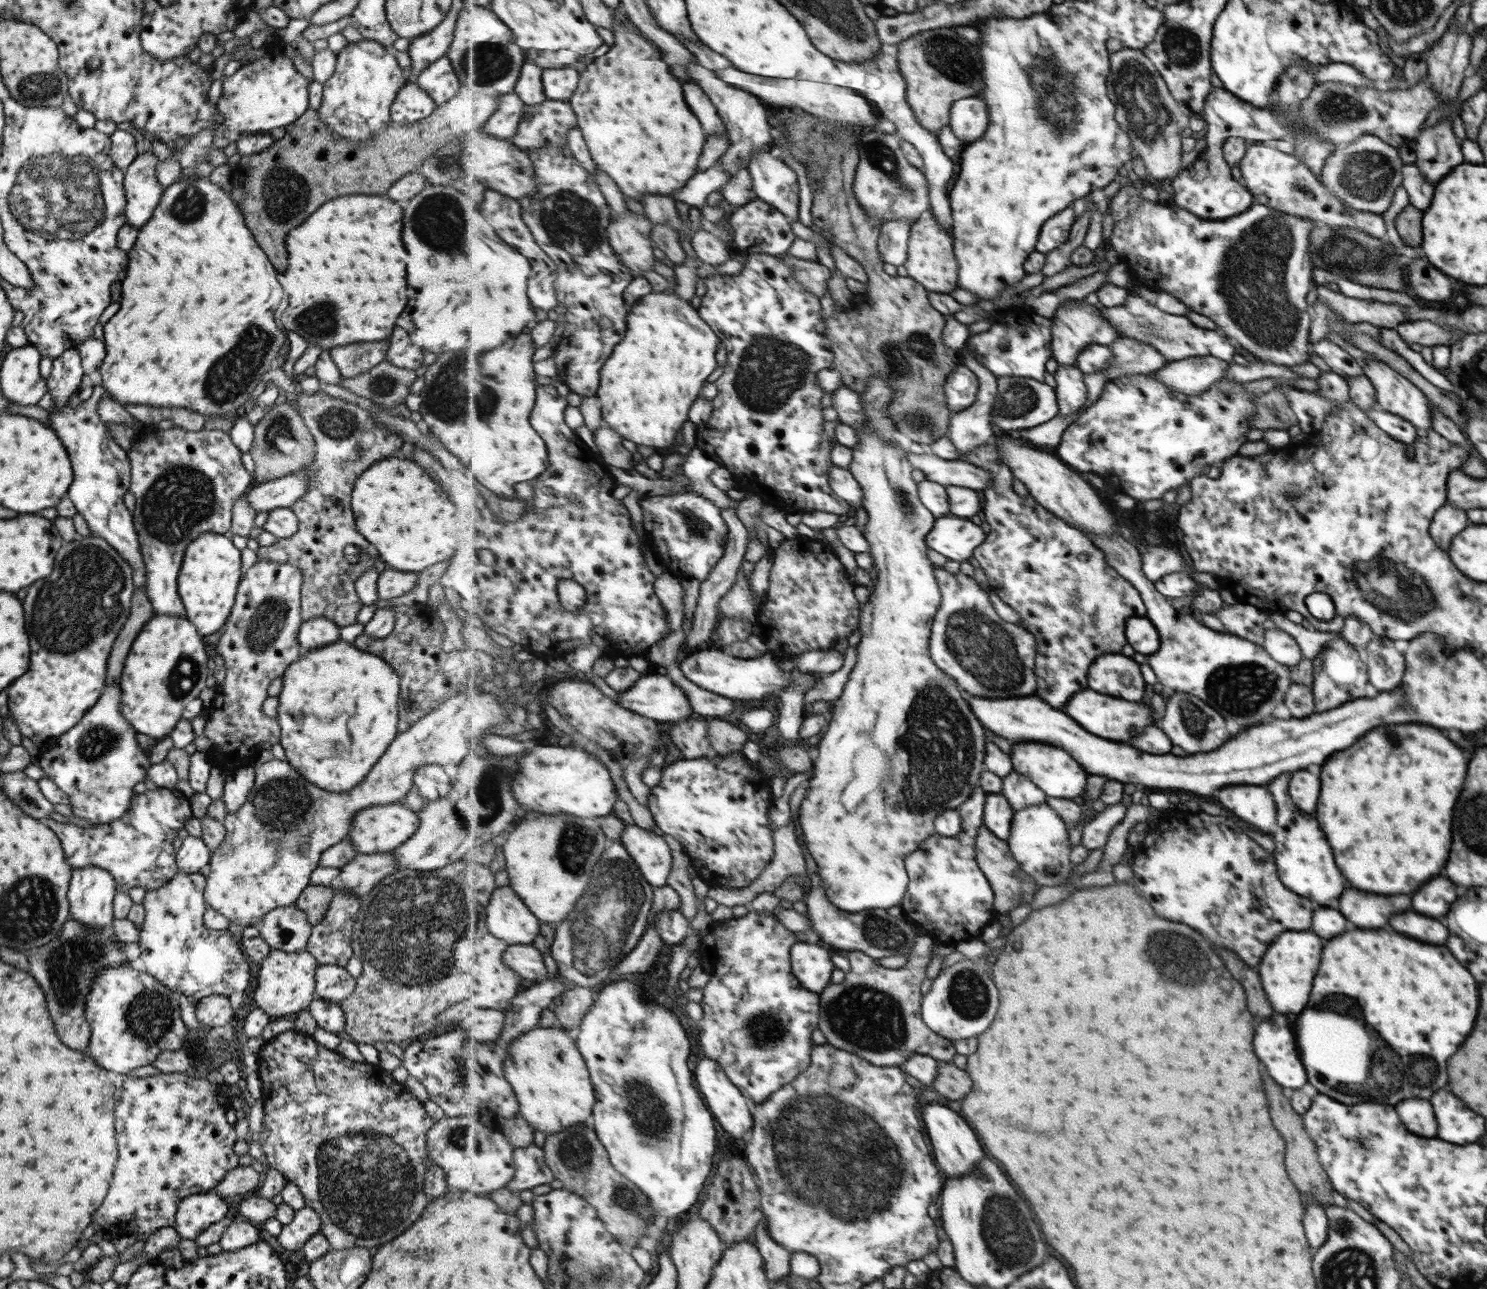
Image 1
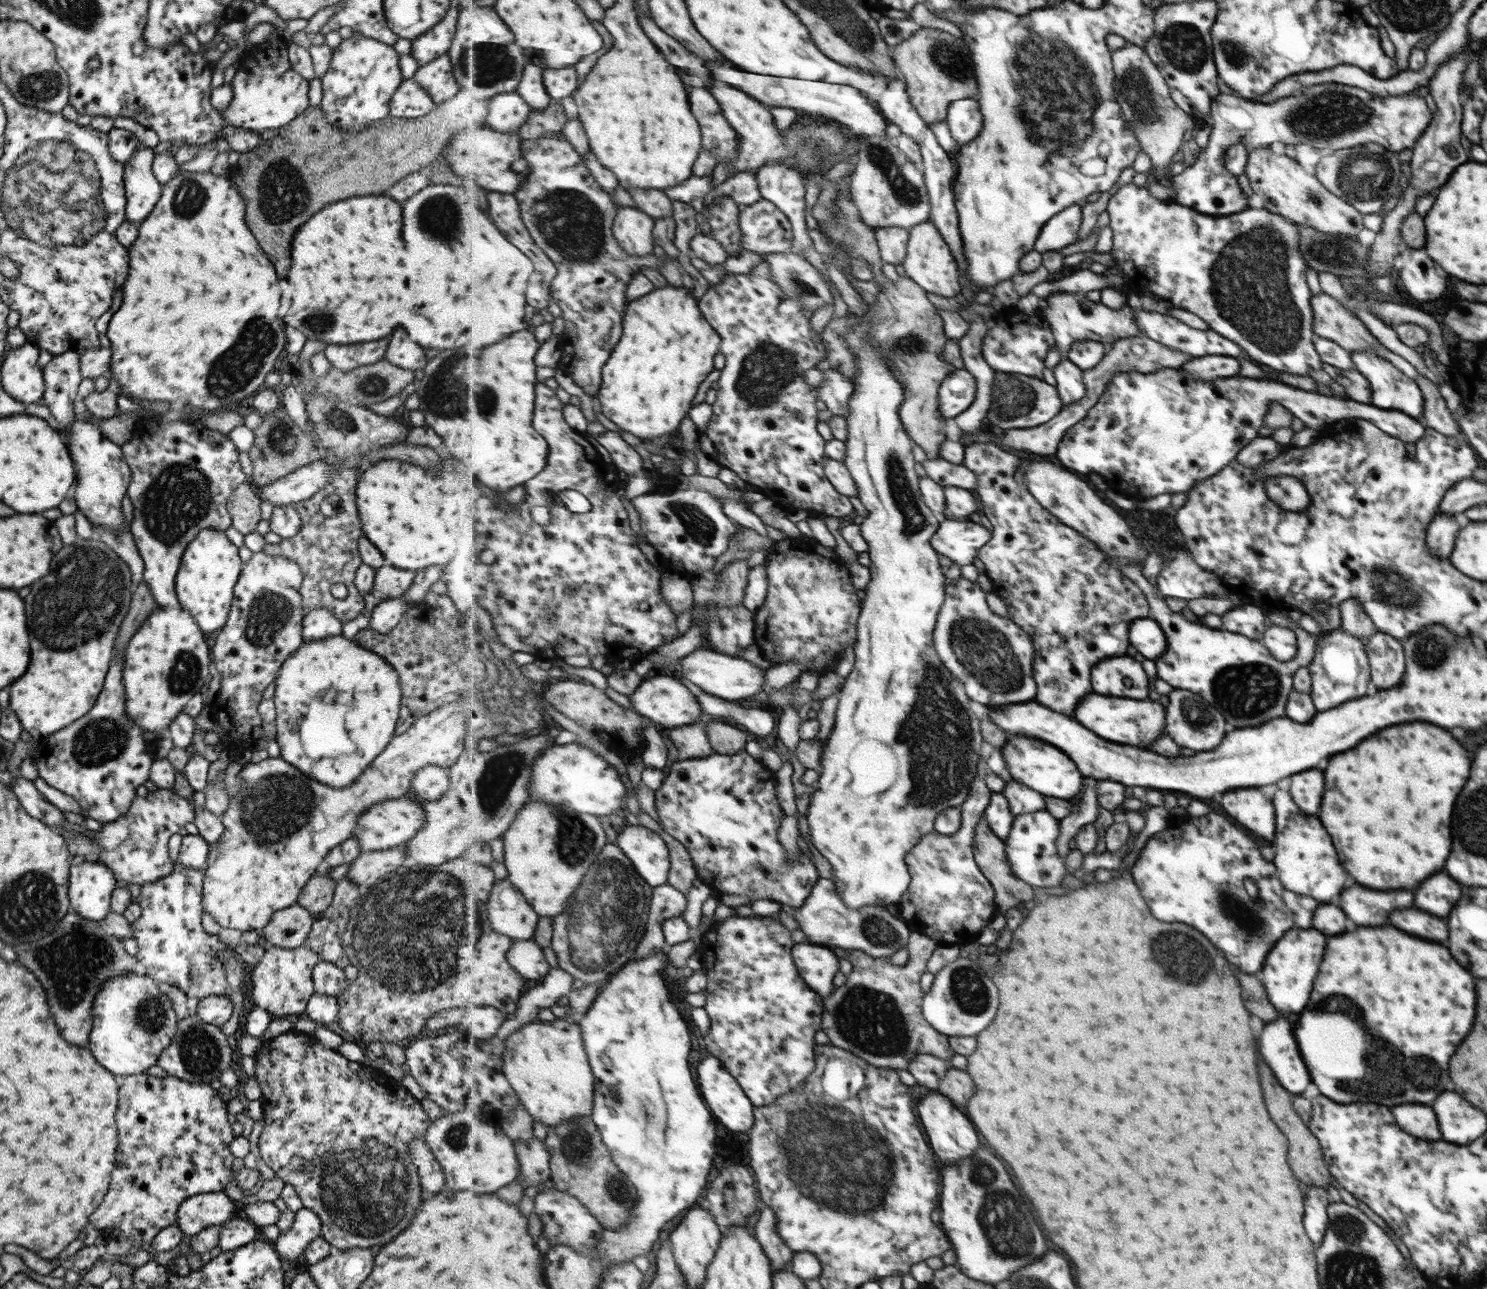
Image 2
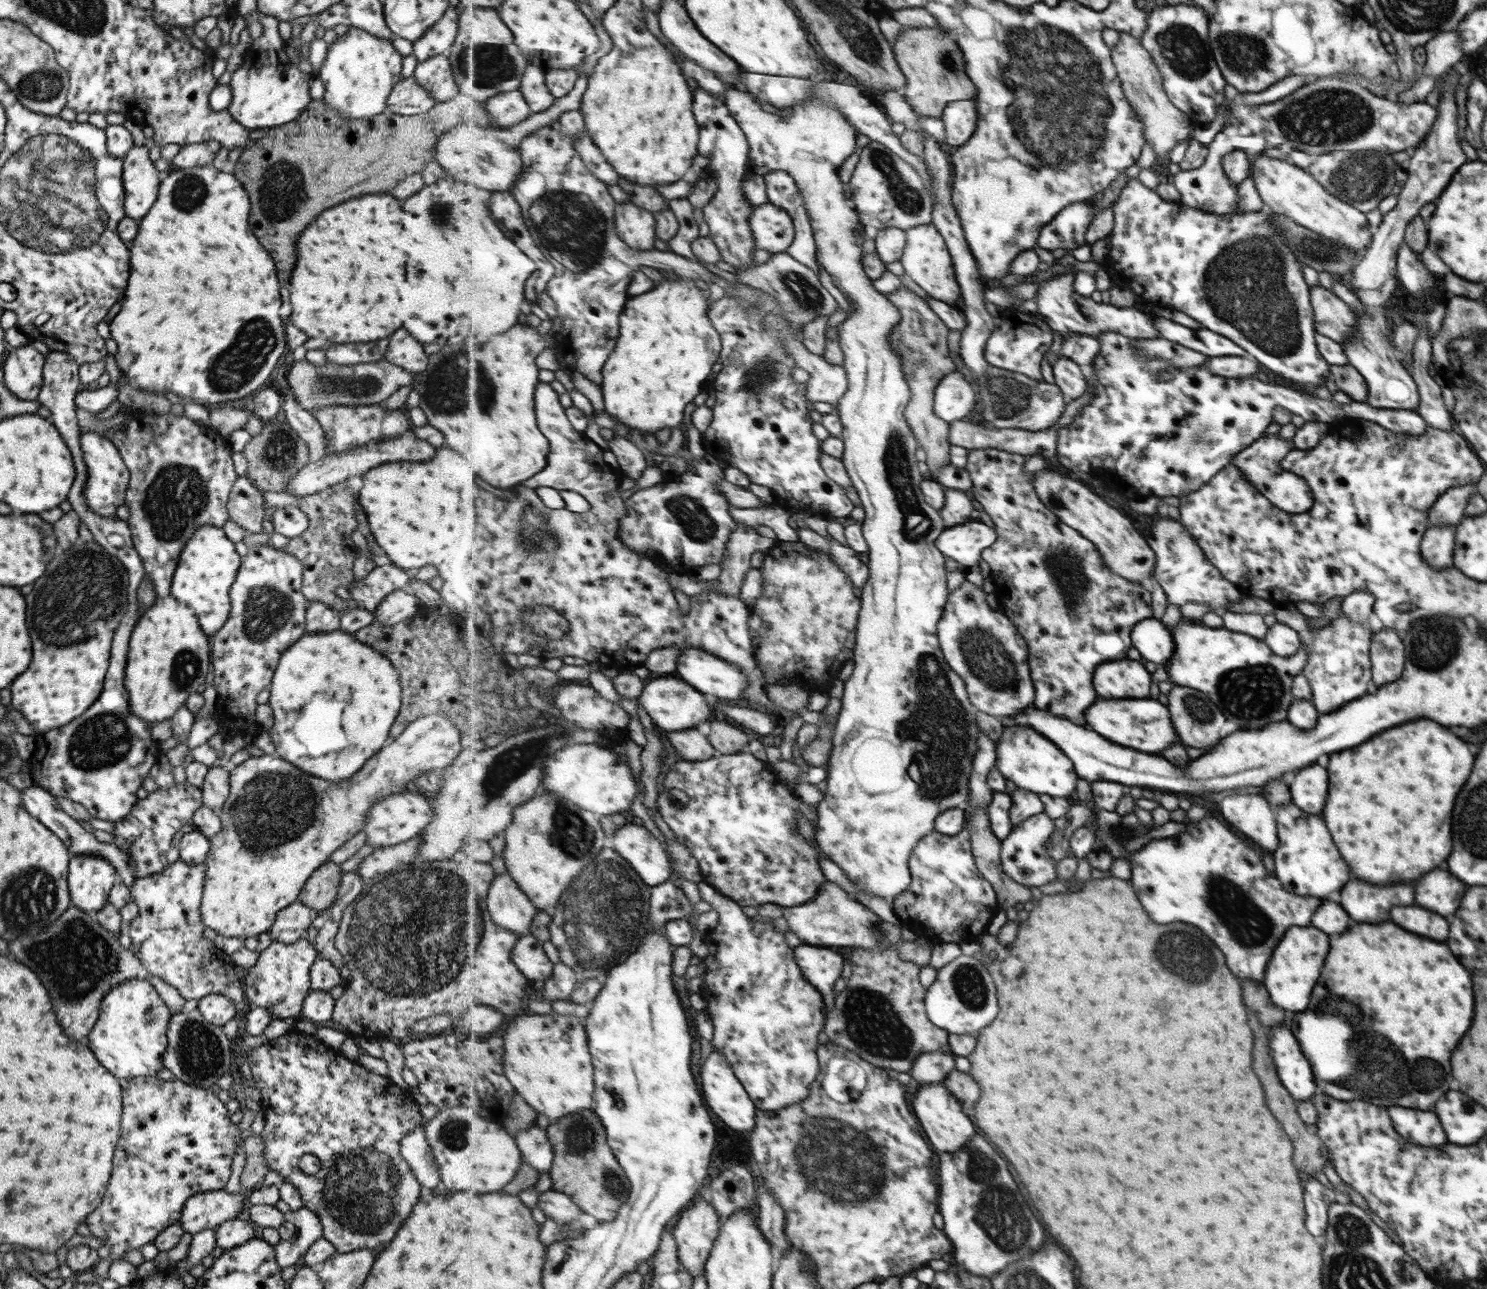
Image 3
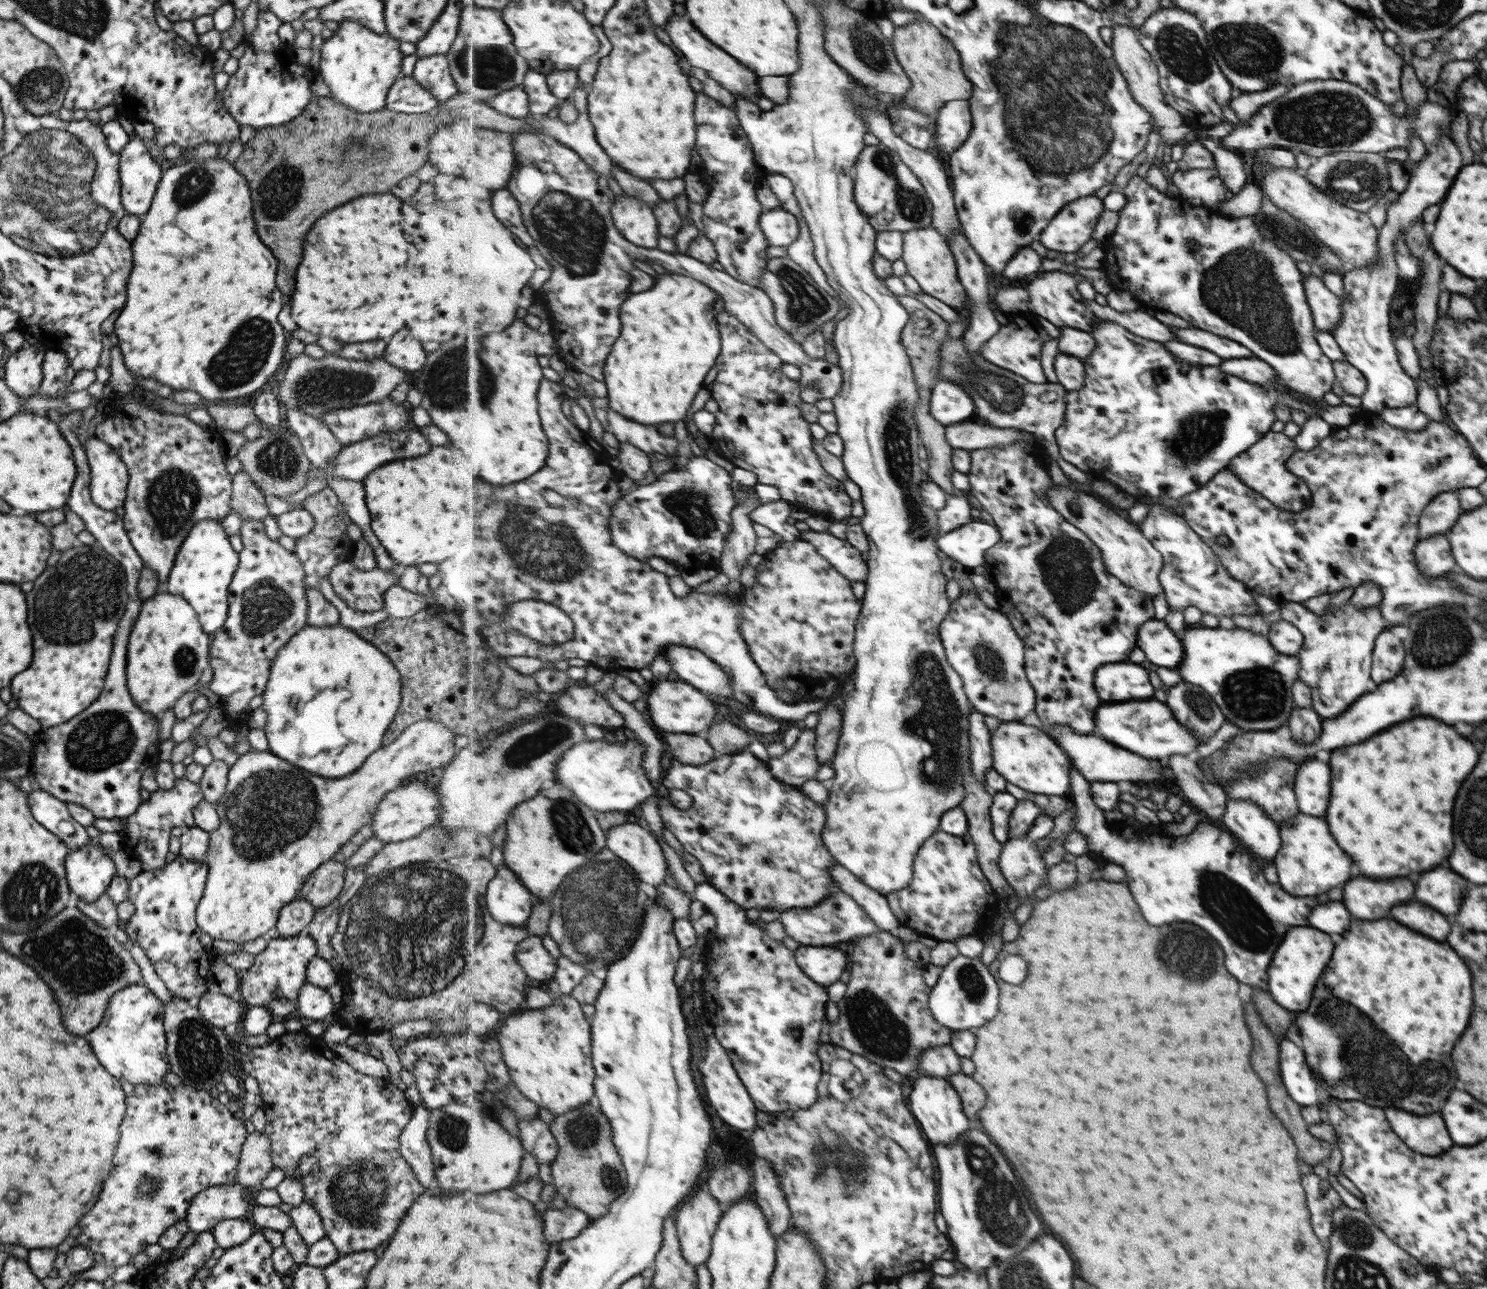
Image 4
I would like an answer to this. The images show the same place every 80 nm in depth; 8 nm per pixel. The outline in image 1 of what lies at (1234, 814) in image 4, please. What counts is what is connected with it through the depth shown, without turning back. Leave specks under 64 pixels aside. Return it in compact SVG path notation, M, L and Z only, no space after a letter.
M1241 784L1224 786L1217 792L1219 794L1213 794L1213 798L1219 800L1221 810L1233 812L1243 822L1249 822L1271 836L1277 825L1277 806L1269 790L1262 786Z

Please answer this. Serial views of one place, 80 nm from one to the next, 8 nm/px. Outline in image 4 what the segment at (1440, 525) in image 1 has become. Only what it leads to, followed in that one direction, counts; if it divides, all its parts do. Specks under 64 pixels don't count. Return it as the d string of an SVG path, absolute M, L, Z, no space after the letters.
M1445 534L1419 540L1414 546L1414 558L1418 570L1427 578L1435 578L1450 569L1456 569Z

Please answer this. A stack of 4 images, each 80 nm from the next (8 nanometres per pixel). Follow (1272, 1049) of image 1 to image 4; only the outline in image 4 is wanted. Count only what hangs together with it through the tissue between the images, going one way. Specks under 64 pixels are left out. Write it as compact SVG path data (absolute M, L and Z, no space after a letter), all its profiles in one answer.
M1289 1040L1281 1042L1283 1042L1283 1082L1287 1082L1287 1094L1291 1094L1291 1098L1295 1098L1295 1102L1299 1102L1301 1108L1315 1104L1317 1086L1311 1078L1311 1070L1303 1060L1301 1050Z

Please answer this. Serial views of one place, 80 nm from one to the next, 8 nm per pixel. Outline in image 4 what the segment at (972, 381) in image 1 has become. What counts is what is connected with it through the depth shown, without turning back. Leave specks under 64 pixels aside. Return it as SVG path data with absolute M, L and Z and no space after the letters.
M950 380L939 381L932 390L930 413L945 426L965 422L978 412L974 398L964 386Z

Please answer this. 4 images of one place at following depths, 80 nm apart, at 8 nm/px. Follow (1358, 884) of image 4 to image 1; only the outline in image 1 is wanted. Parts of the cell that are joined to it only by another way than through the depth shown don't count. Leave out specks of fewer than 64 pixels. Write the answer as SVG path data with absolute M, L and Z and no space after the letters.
M1349 888L1343 898L1339 898L1339 910L1347 914L1347 920L1359 928L1383 928L1389 914L1409 908L1409 896L1379 896L1365 894Z

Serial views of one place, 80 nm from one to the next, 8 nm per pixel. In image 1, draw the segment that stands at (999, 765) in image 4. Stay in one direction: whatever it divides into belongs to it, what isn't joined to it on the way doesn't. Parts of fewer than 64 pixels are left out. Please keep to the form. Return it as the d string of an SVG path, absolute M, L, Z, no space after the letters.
M1029 742L1013 743L1012 761L1014 770L1030 778L1043 792L1047 793L1047 796L1067 800L1081 800L1085 796L1088 772L1083 770L1083 766L1069 752L1057 746L1047 746L1043 743L1029 744Z

